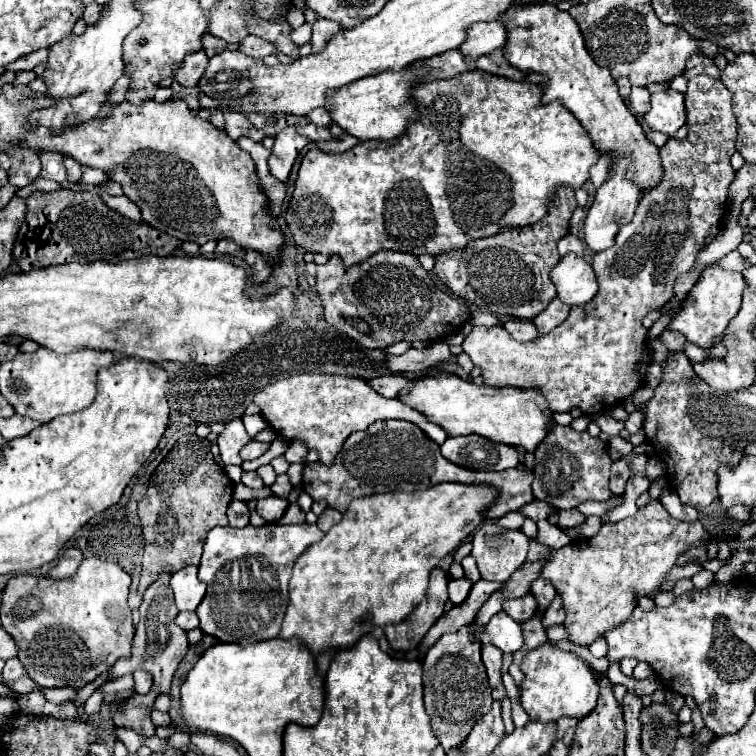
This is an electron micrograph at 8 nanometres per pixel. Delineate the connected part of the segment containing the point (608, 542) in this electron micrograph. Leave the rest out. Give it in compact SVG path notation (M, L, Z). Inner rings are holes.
M651 500L645 508L637 510L637 516L615 524L603 524L597 536L575 540L559 550L547 548L535 538L529 538L525 564L543 562L539 576L551 580L563 600L569 638L575 644L589 646L595 638L603 636L607 628L627 620L637 606L637 596L649 596L661 588L669 570L675 566L677 556L687 550L687 546L699 542L705 544L709 536L711 534L701 522L679 522L669 516L659 500ZM633 582L641 594L633 592Z

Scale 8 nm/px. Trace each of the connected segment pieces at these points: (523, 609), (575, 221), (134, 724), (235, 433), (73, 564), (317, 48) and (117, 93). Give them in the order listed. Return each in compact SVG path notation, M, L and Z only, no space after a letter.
M525 594L525 596L519 596L519 598L511 598L503 604L503 610L515 618L517 622L523 622L523 620L529 620L535 610L537 610L537 600L531 596L531 594Z
M575 208L573 216L571 216L571 228L569 228L571 234L577 236L583 230L583 218L585 218L585 210L583 208Z
M149 692L145 696L135 694L131 700L127 700L127 708L123 712L115 712L113 724L117 728L131 728L141 736L155 736L155 724L151 722L151 706L155 702L155 692Z
M233 418L225 424L225 430L217 436L217 446L221 450L221 464L241 464L239 450L249 442L241 418Z
M69 548L69 550L65 550L65 554L61 556L61 560L49 570L49 576L51 578L69 578L69 576L73 576L75 572L77 572L77 568L79 568L79 564L81 564L81 560L83 560L83 554L77 550L77 548Z
M317 18L317 22L313 24L313 36L311 36L311 46L313 46L313 54L319 54L327 42L331 40L331 36L335 36L339 32L339 24L331 22L331 20L323 20Z
M123 74L123 76L115 82L115 86L113 86L113 96L111 96L111 98L113 98L113 104L119 104L119 100L125 98L127 86L129 86L129 76Z

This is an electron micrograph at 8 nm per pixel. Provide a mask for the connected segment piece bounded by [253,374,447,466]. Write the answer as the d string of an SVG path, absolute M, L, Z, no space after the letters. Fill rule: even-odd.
M295 374L285 380L267 384L261 388L253 402L261 408L261 416L265 422L287 442L303 442L309 450L317 450L319 462L329 466L333 464L337 452L351 432L365 430L369 424L377 420L407 420L417 424L431 440L443 444L447 434L441 426L433 424L421 412L409 408L399 398L383 398L379 396L367 380L353 376L337 376L337 374Z

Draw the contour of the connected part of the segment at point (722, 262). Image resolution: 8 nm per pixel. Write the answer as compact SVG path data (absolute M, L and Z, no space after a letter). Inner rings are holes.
M733 250L733 252L729 252L727 256L715 260L711 266L719 266L719 268L731 270L731 272L743 272L743 270L745 270L745 268L743 268L743 258L741 258L741 254L739 254L737 250Z

